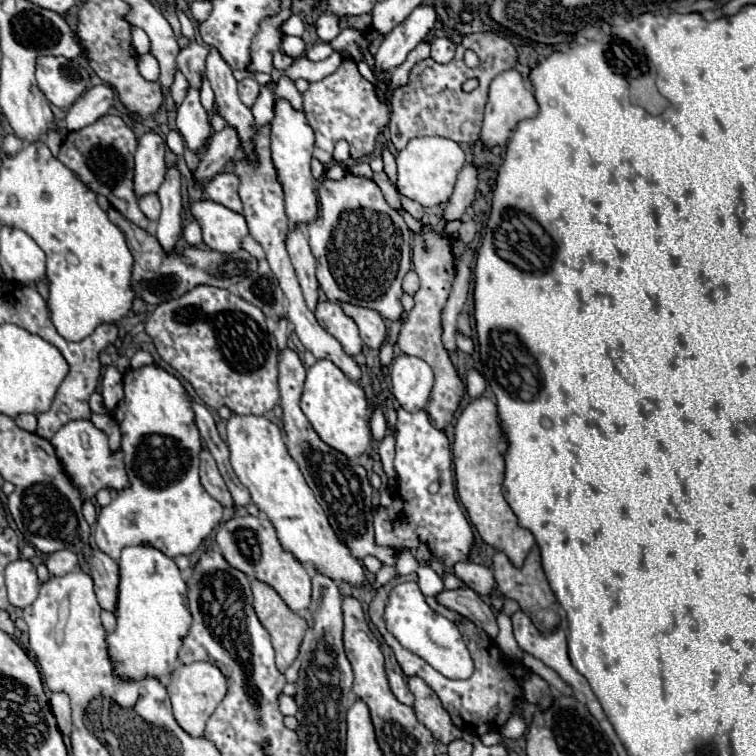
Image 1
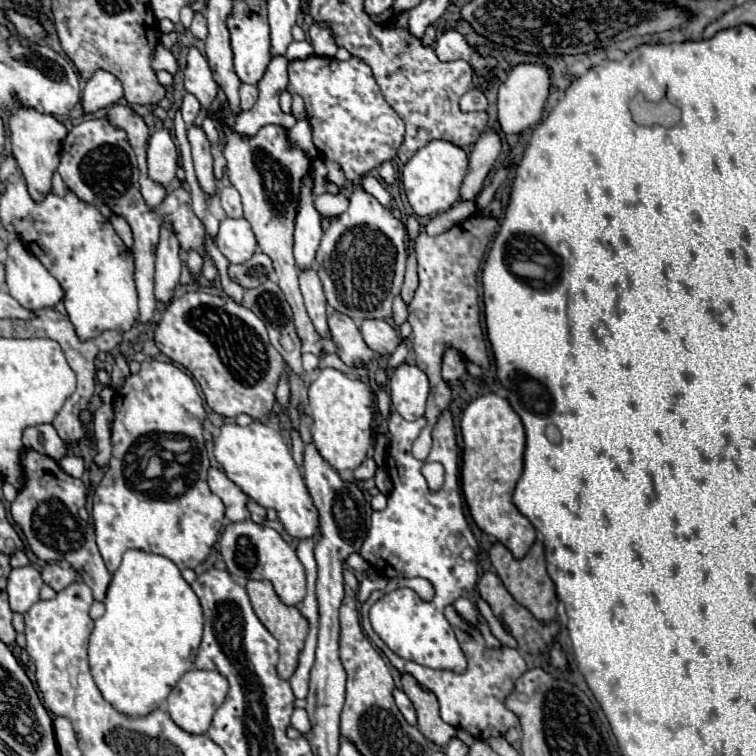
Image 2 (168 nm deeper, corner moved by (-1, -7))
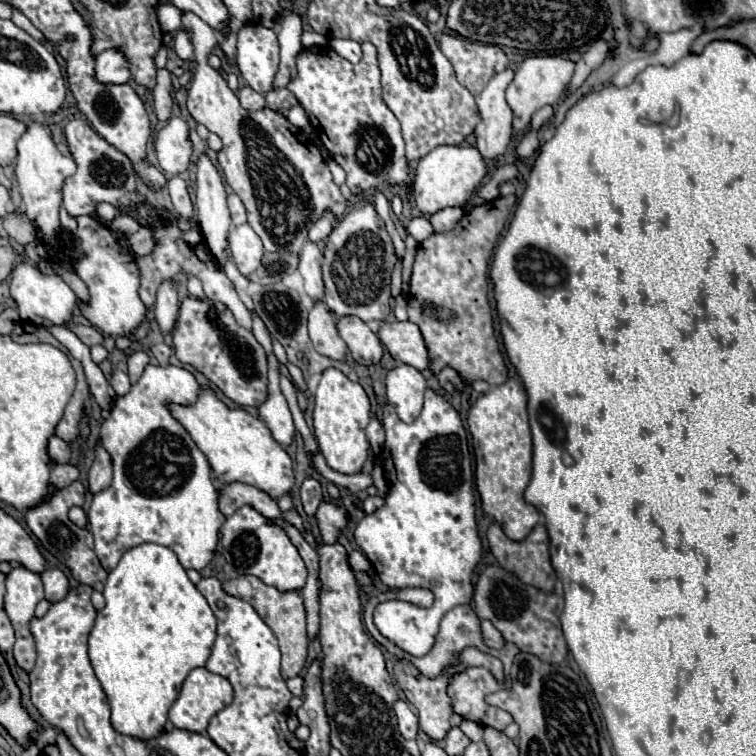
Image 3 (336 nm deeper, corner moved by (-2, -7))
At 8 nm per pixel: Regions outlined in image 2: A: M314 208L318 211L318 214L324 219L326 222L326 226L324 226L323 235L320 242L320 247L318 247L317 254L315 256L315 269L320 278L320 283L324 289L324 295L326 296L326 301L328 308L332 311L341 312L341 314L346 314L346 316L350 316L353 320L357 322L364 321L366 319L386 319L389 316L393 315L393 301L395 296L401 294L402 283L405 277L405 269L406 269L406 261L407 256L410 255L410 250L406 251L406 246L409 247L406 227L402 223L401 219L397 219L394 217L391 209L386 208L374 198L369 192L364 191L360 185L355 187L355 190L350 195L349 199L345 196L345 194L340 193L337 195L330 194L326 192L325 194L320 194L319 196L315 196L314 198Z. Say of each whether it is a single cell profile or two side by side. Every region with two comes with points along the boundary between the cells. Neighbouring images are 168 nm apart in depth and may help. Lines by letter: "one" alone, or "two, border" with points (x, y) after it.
A: two, border (349, 199), (345, 210), (338, 217), (326, 222)

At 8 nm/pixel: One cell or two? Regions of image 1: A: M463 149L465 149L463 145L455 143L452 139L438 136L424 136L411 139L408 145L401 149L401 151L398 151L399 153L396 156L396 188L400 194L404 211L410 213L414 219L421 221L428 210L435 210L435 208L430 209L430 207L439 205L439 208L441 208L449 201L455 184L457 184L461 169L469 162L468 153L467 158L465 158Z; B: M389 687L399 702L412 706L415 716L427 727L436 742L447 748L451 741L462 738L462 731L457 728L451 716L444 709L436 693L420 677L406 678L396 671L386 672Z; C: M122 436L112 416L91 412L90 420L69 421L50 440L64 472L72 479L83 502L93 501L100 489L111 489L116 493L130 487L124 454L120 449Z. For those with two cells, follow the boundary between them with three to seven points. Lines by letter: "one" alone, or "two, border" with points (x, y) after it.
A: two, border (400, 196), (403, 195), (416, 200), (428, 209)
B: two, border (408, 678), (407, 686), (413, 696), (413, 705)
C: two, border (90, 419), (108, 438), (108, 446), (112, 450), (119, 448)

